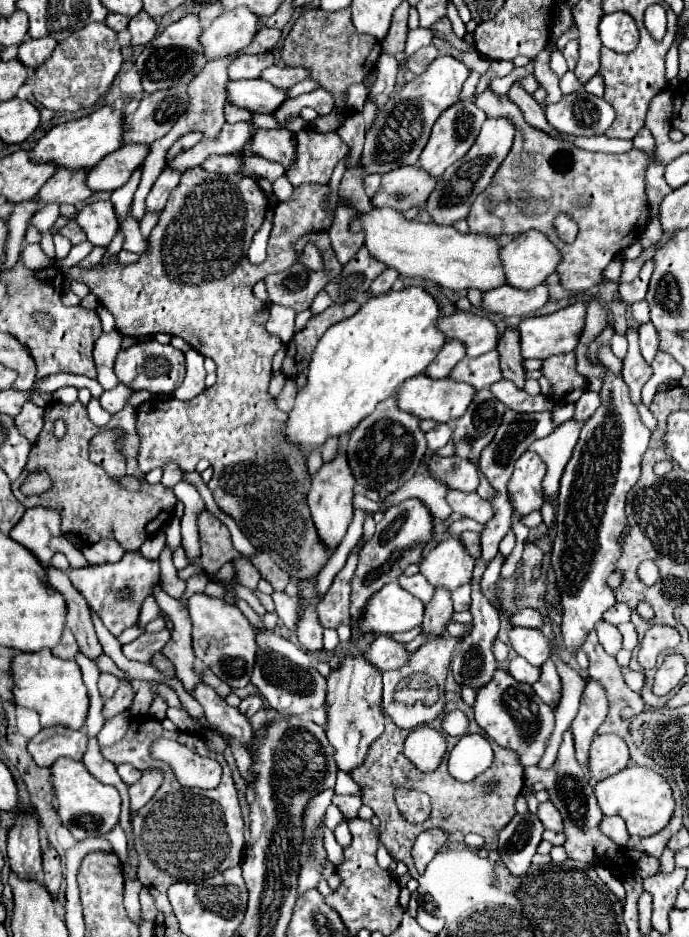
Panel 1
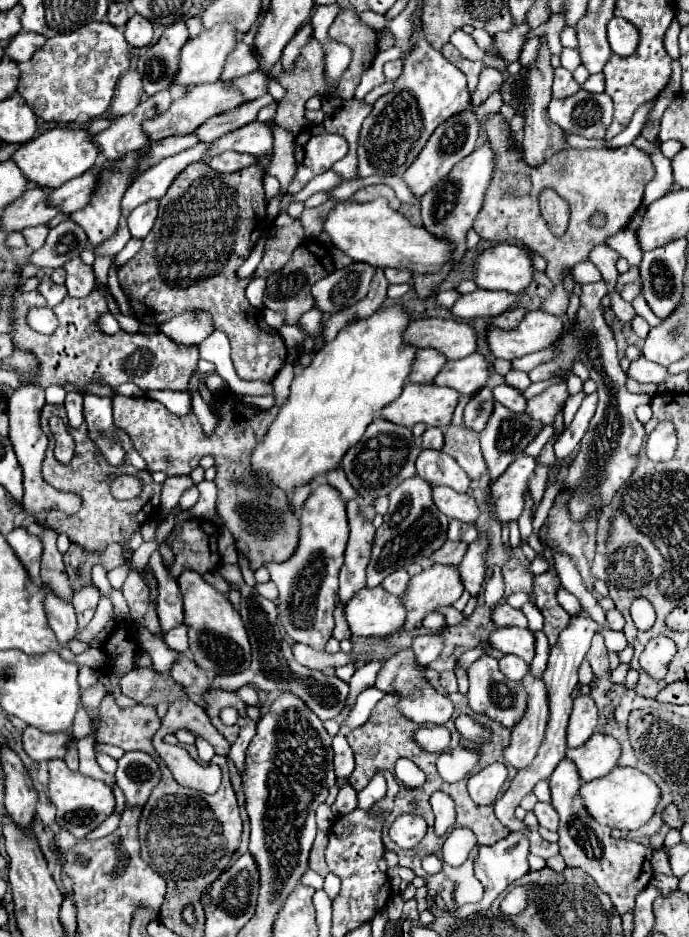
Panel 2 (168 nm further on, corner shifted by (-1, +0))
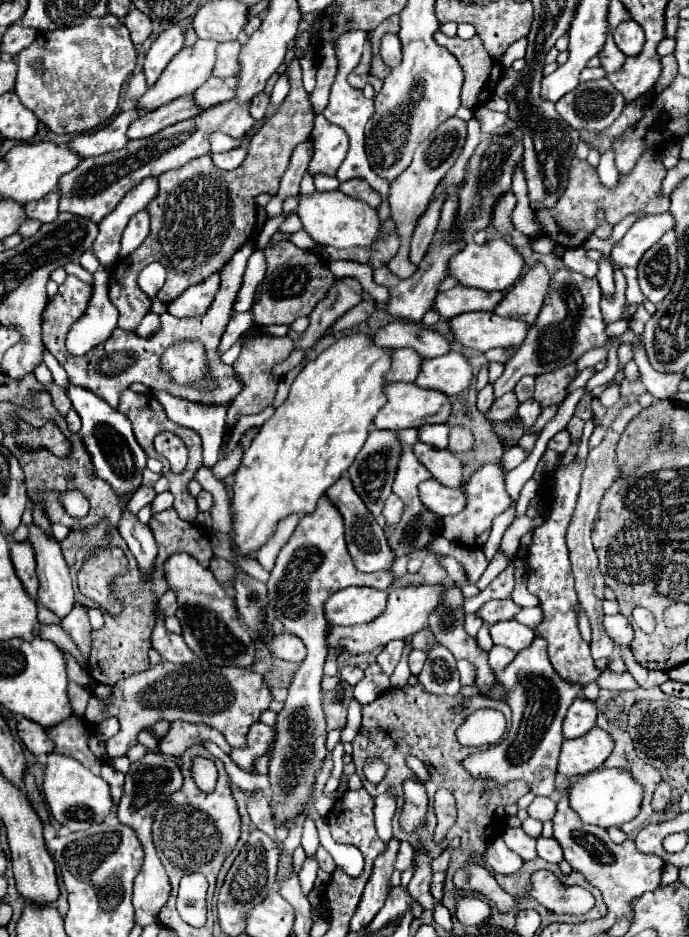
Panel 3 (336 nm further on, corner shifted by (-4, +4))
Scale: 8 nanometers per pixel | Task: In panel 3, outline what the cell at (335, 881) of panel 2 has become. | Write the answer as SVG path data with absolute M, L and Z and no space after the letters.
M317 818L317 830L319 830L319 836L321 836L321 846L325 846L325 850L333 856L335 864L339 868L343 868L349 876L357 878L363 872L363 856L361 856L359 848L337 844L329 834L327 818Z

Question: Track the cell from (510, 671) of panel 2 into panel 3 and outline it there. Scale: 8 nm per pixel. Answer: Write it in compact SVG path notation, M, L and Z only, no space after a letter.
M493 646L489 652L489 666L493 672L499 672L499 668L505 668L515 658L515 652L511 652L505 646Z

